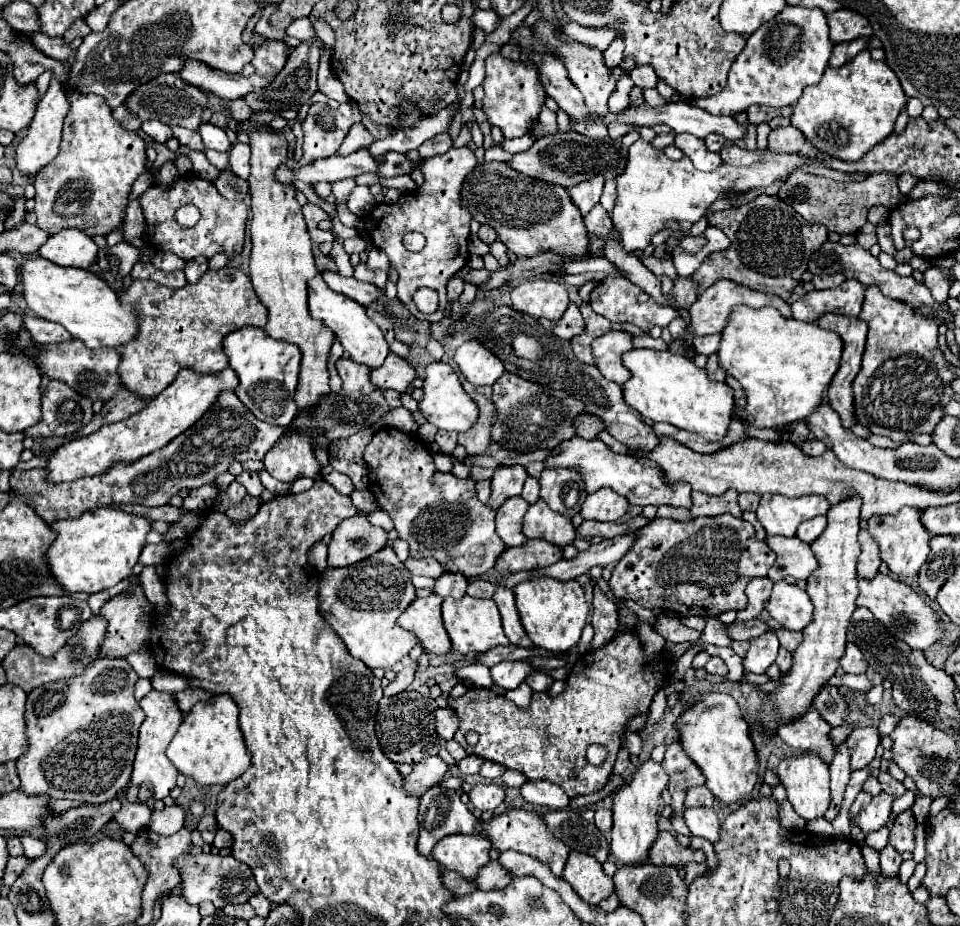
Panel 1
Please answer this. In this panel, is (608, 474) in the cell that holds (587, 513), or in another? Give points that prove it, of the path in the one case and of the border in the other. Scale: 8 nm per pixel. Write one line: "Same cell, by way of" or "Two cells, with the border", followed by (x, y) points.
Two cells, with the border (589, 494), (595, 493), (596, 491), (603, 489), (604, 487), (609, 487), (616, 491), (616, 493), (623, 495), (628, 500), (629, 504)

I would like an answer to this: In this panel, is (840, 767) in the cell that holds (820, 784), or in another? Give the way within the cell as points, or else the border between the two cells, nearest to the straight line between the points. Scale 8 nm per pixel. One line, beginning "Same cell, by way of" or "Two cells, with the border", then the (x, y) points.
Two cells, with the border (824, 818), (824, 815), (826, 815), (826, 813), (828, 812), (828, 809), (830, 808), (830, 803), (832, 802), (829, 764)

